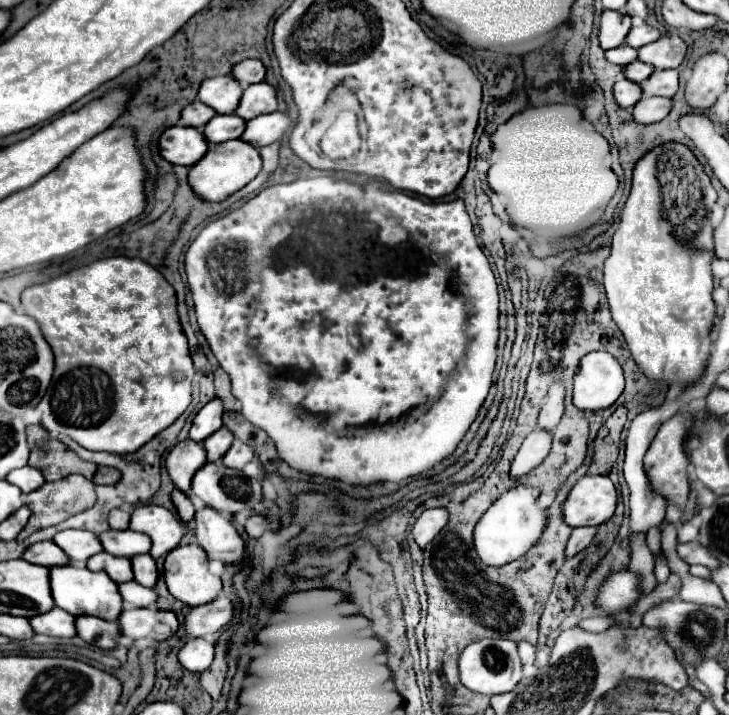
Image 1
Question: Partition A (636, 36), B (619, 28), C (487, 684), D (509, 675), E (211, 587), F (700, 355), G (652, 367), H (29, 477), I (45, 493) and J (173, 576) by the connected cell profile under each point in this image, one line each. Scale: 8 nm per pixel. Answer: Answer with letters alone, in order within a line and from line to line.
A
B
C D
E J
F G
H
I

